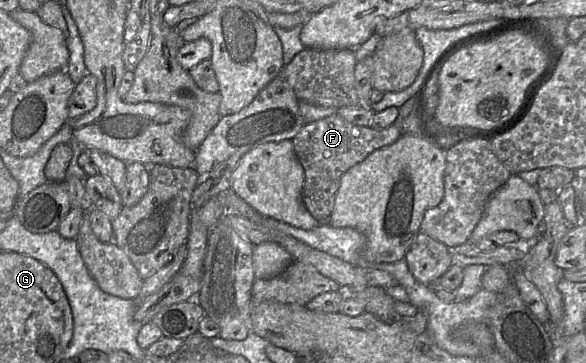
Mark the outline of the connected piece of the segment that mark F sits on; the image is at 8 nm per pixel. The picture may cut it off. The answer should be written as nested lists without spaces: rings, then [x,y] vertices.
[[[337,114],[306,123],[291,140],[304,170],[302,201],[306,209],[319,223],[327,219],[333,209],[342,175],[370,153],[391,145],[400,136],[400,130],[394,124],[384,129],[373,129],[352,124]]]

